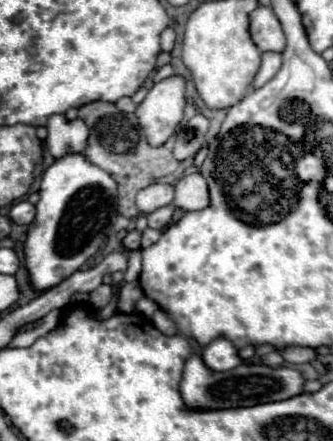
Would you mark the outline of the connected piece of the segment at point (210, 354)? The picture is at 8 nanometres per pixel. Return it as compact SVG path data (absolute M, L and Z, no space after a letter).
M215 339L203 349L203 361L211 371L229 371L241 365L237 349L227 339Z

